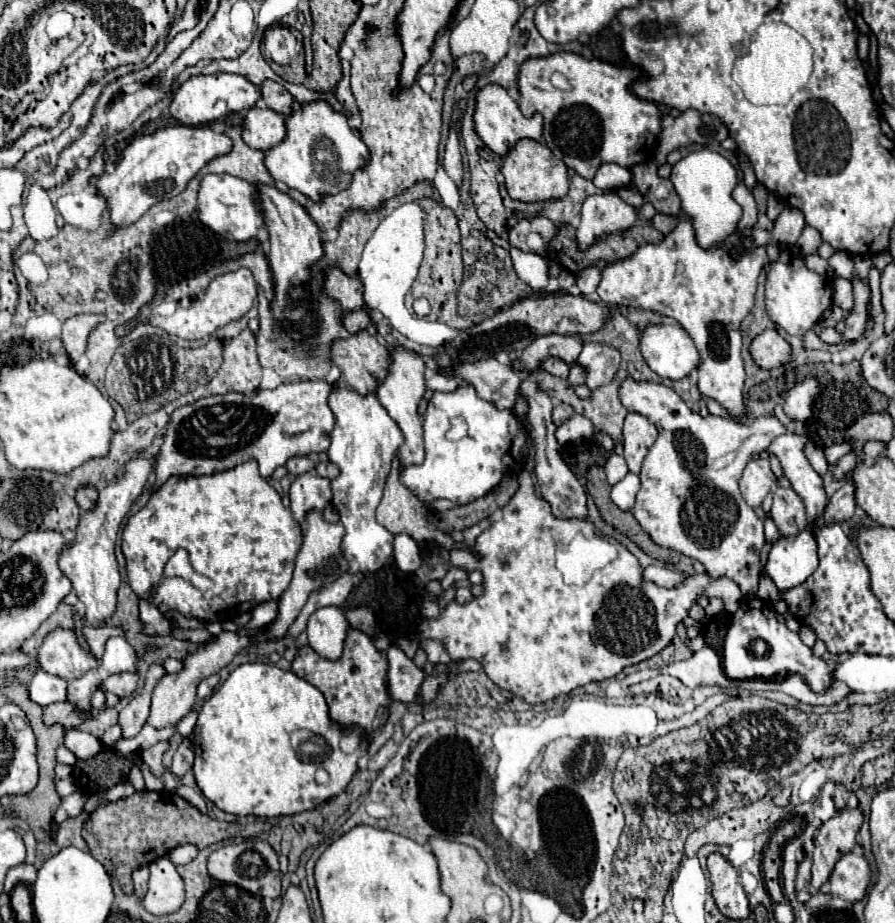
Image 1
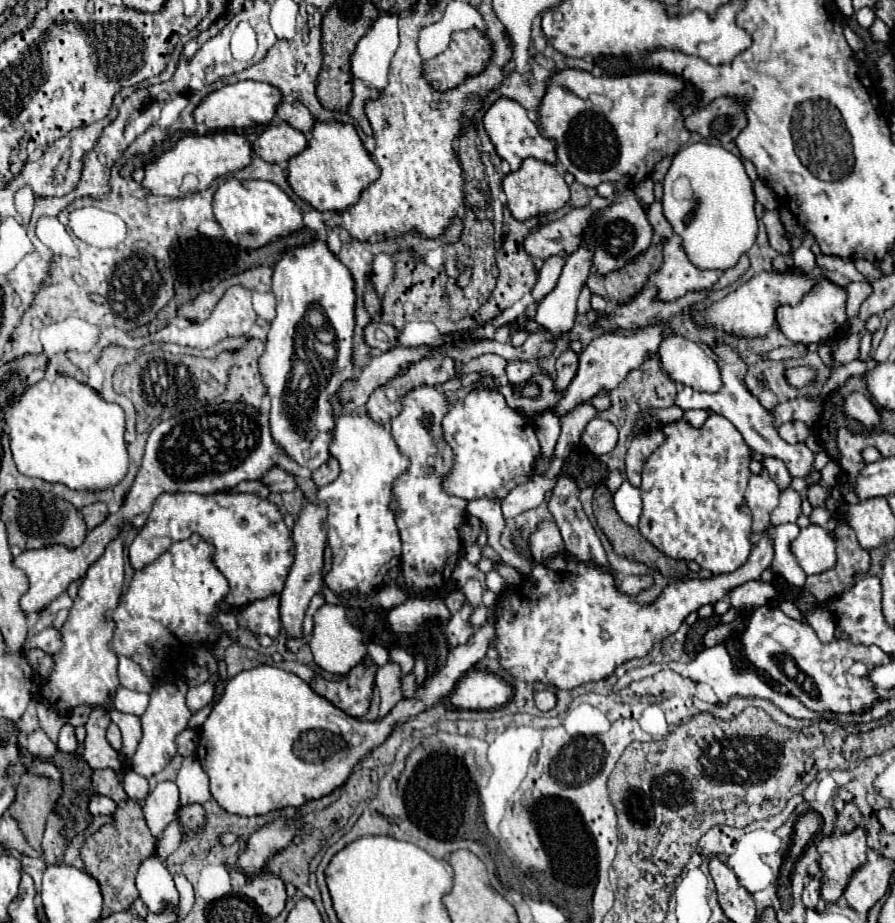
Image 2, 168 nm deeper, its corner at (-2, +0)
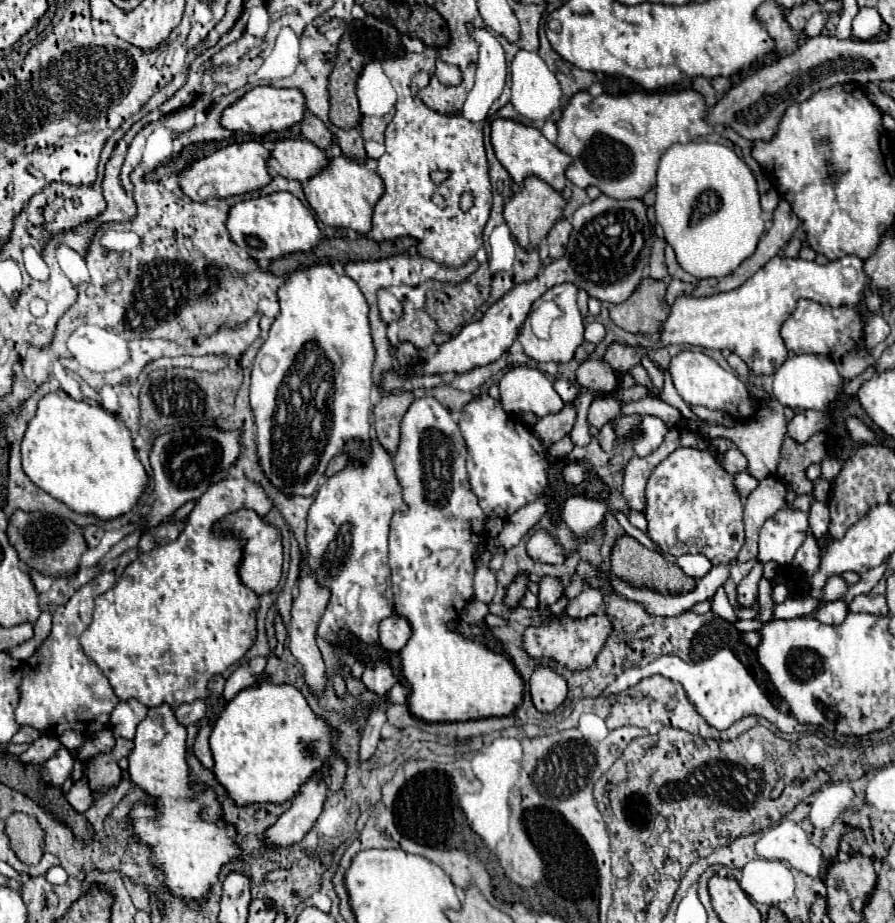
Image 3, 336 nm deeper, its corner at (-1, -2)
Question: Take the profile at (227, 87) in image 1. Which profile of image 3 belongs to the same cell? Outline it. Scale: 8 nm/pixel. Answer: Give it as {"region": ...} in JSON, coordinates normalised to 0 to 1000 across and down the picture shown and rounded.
{"region":[[[286,93],[266,106],[261,113],[250,117],[246,126],[246,137],[257,143],[282,143],[282,145],[297,145],[297,143],[313,143],[333,134],[342,124],[340,104],[333,98],[322,95],[306,95],[306,93]]]}

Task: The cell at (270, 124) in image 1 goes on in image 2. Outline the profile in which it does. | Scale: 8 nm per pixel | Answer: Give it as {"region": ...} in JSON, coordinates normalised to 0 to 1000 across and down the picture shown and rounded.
{"region":[[[321,132],[312,134],[312,137],[301,134],[298,141],[283,156],[285,167],[303,178],[321,176],[323,171],[332,169],[341,160],[343,160],[341,145],[321,137]]]}

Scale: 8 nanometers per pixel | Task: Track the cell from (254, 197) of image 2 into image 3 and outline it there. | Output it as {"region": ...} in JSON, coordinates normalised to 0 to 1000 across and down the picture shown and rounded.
{"region":[[[304,208],[299,212],[264,219],[255,230],[253,247],[259,262],[291,284],[306,282],[324,273],[349,273],[360,258],[349,230],[324,208]]]}

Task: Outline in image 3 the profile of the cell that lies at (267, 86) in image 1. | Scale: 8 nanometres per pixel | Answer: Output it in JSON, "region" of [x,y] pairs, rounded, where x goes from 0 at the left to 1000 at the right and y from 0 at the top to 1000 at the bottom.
{"region":[[[344,121],[333,137],[335,137],[335,145],[337,145],[342,152],[346,152],[349,156],[353,156],[355,160],[360,160],[360,163],[369,163],[369,160],[371,160],[373,150],[371,150],[369,141],[366,141],[366,139],[362,137],[362,132],[355,130],[351,124]]]}

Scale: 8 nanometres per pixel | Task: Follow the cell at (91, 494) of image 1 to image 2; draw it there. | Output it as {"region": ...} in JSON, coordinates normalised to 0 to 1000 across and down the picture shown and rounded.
{"region":[[[106,544],[102,548],[95,548],[91,553],[91,557],[93,557],[93,563],[97,568],[97,574],[104,574],[106,570],[111,570],[120,561],[122,555],[120,555],[120,548],[115,544]]]}

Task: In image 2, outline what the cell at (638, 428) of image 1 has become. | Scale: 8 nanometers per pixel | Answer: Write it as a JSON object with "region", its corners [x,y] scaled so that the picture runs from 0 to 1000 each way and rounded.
{"region":[[[739,466],[725,468],[725,470],[716,470],[707,477],[707,481],[701,488],[698,494],[698,518],[703,520],[703,524],[707,527],[716,527],[716,507],[721,503],[721,498],[743,479],[743,470]]]}

